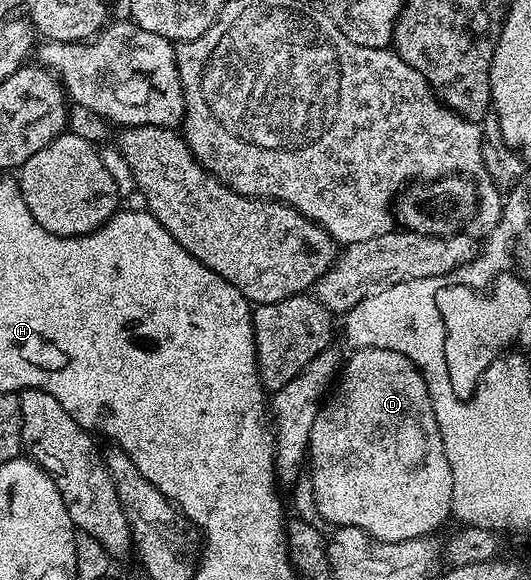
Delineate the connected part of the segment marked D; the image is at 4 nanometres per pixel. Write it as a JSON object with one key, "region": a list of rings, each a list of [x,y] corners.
{"region":[[[358,347],[351,352],[353,355],[343,360],[338,382],[331,388],[325,398],[318,417],[314,417],[314,429],[310,429],[308,438],[307,462],[312,467],[312,495],[316,498],[316,511],[333,528],[357,527],[362,529],[372,539],[383,543],[397,543],[422,539],[436,533],[452,515],[452,490],[454,477],[450,473],[450,461],[446,461],[446,449],[442,445],[442,433],[438,429],[438,421],[434,417],[434,405],[430,393],[426,389],[426,381],[422,373],[402,353],[394,353],[394,349],[374,349],[373,347]]]}

